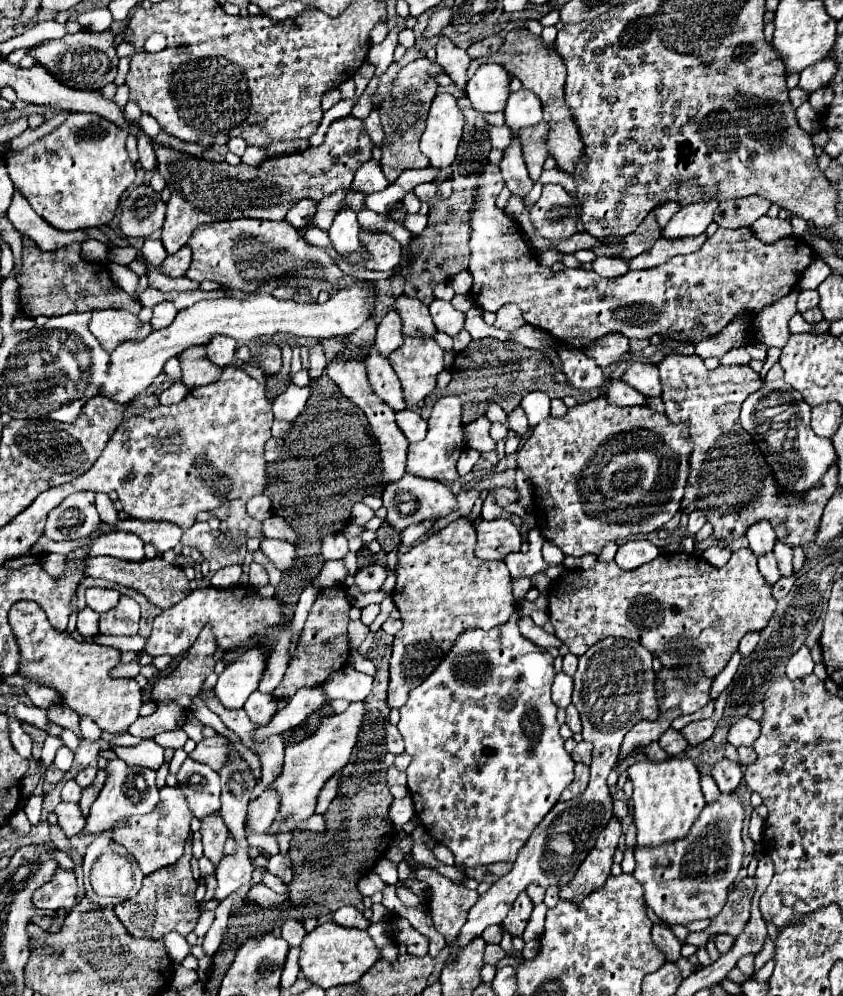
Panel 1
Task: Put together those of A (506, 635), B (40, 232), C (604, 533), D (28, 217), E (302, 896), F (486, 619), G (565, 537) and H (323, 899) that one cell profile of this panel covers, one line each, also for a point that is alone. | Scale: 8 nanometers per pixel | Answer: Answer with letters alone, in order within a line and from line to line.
A
B D
C G
E H
F

